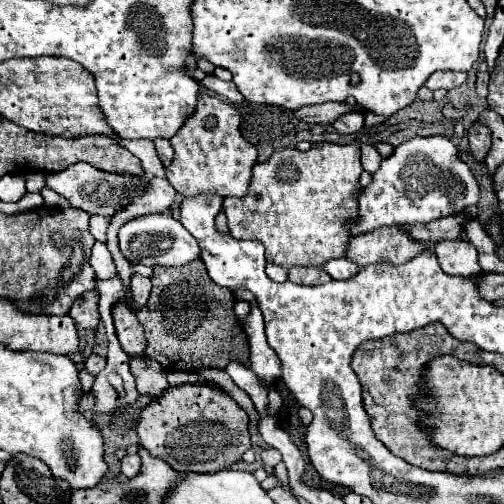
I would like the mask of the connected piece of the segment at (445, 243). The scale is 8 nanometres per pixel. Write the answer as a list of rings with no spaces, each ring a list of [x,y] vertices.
[[[442,240],[434,248],[440,268],[450,276],[476,276],[480,274],[478,264],[478,252],[476,248],[466,240]]]

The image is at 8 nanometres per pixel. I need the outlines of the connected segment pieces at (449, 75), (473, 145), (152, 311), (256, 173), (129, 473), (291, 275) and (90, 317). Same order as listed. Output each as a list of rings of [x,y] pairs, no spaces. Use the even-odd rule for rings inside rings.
[[[440,70],[440,72],[434,72],[428,82],[426,82],[426,88],[430,90],[436,90],[436,88],[456,88],[460,84],[466,82],[466,72],[448,72],[448,70]]]
[[[474,122],[470,126],[470,130],[468,130],[468,140],[470,140],[470,152],[472,152],[472,156],[482,162],[486,158],[488,150],[490,150],[490,142],[492,142],[490,130],[484,124]]]
[[[200,258],[184,266],[156,266],[152,276],[152,294],[148,304],[136,314],[146,332],[146,356],[162,364],[164,370],[198,372],[202,368],[224,370],[228,362],[236,360],[248,364],[248,338],[242,324],[232,312],[234,296],[228,288],[212,286],[206,266]],[[206,286],[210,286],[210,300],[206,300]]]
[[[322,142],[322,144],[314,144],[308,152],[300,152],[300,150],[296,150],[296,148],[278,150],[278,152],[274,152],[266,162],[256,164],[256,166],[252,168],[250,188],[248,188],[248,194],[246,194],[244,198],[224,198],[224,212],[226,212],[226,218],[228,218],[230,234],[232,234],[234,238],[238,238],[238,240],[260,240],[260,242],[264,242],[268,262],[280,264],[280,266],[284,266],[284,268],[292,268],[292,266],[322,266],[322,264],[326,264],[328,260],[342,258],[342,256],[344,256],[344,250],[346,250],[346,242],[348,242],[348,238],[350,238],[350,232],[344,228],[344,222],[358,216],[358,196],[360,196],[360,192],[362,192],[362,188],[360,188],[360,184],[358,184],[360,174],[362,174],[362,164],[360,164],[360,148],[358,148],[358,146],[340,146],[340,144]]]
[[[126,454],[122,460],[120,460],[120,468],[122,468],[122,474],[126,478],[134,478],[136,472],[140,470],[140,456],[138,454]]]
[[[294,268],[294,270],[288,270],[288,280],[290,282],[296,282],[296,284],[324,284],[324,282],[330,282],[332,278],[328,274],[322,272],[322,268]]]
[[[88,290],[84,292],[72,306],[70,316],[74,318],[74,322],[82,328],[96,328],[100,322],[100,312],[98,312],[98,292],[96,290]]]

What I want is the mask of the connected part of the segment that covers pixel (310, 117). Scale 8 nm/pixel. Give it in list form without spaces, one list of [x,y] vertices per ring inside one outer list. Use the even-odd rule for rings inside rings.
[[[326,102],[326,104],[316,104],[316,106],[304,106],[300,110],[294,110],[294,118],[310,122],[310,124],[332,124],[338,116],[350,112],[350,110],[362,110],[360,106],[350,108],[344,102]]]

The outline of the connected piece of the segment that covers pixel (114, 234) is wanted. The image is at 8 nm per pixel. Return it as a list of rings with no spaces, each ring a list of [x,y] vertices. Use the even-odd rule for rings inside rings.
[[[150,178],[146,190],[134,198],[132,204],[128,204],[126,208],[122,208],[120,212],[116,212],[110,218],[110,226],[106,230],[106,238],[108,238],[108,250],[110,254],[120,252],[118,248],[118,230],[122,224],[126,224],[128,220],[142,216],[142,214],[166,214],[170,212],[170,206],[174,202],[174,188],[168,184],[166,178]]]

